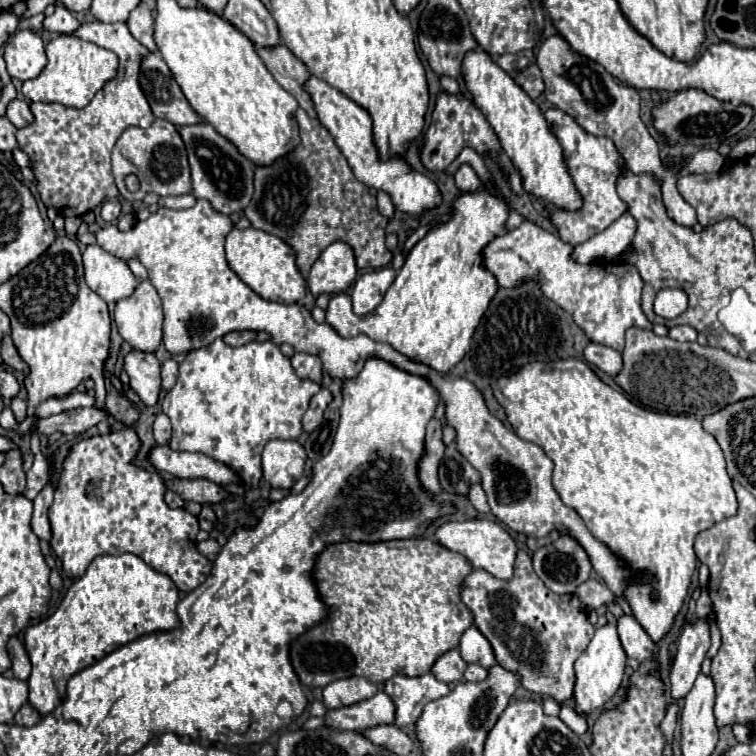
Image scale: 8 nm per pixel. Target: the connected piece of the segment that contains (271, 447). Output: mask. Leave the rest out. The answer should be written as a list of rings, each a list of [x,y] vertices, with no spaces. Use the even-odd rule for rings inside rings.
[[[269,441],[263,449],[263,477],[275,489],[291,489],[305,473],[305,459],[297,441]]]

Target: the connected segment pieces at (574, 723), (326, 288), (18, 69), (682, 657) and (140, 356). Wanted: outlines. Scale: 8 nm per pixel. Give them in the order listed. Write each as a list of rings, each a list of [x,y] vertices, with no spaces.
[[[561,703],[561,711],[559,711],[559,719],[565,721],[577,735],[587,731],[587,721],[583,715],[579,715],[571,703]]]
[[[333,241],[325,247],[309,271],[309,289],[317,297],[319,293],[343,293],[357,277],[355,255],[349,243]]]
[[[21,29],[11,35],[3,47],[3,57],[7,61],[9,75],[19,81],[35,79],[47,65],[43,41],[31,29]]]
[[[709,613],[703,619],[695,619],[685,625],[679,645],[677,645],[677,657],[671,667],[671,697],[681,699],[685,697],[693,683],[695,677],[701,671],[701,663],[711,647],[711,637],[709,637],[709,621],[713,621],[715,615]]]
[[[131,351],[125,355],[125,371],[129,375],[129,385],[137,391],[145,405],[155,405],[161,391],[161,363],[153,353]]]

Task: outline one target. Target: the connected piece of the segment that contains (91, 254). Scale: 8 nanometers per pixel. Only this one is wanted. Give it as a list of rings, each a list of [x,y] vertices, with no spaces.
[[[97,243],[87,245],[83,251],[83,267],[89,289],[103,297],[107,303],[129,297],[137,287],[137,279],[125,261],[103,251]]]

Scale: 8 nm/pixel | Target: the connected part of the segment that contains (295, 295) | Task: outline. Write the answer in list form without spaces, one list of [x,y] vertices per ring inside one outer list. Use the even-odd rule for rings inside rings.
[[[231,229],[225,239],[225,255],[229,267],[263,299],[275,303],[297,303],[305,297],[305,279],[295,267],[293,249],[279,237],[269,235],[261,229]]]

